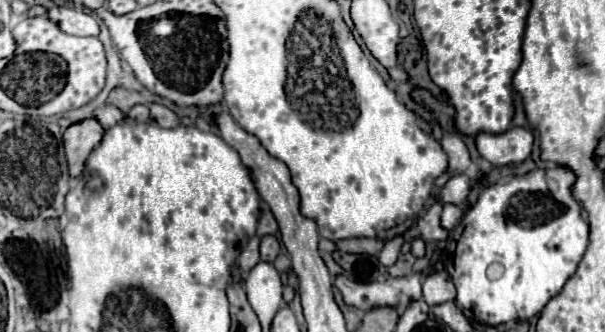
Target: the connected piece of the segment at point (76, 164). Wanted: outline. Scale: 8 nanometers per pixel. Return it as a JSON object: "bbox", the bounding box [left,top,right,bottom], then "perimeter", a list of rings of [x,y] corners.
{"bbox":[63,117,103,177],"perimeter":[[[93,117],[73,123],[65,129],[63,145],[65,145],[71,177],[79,177],[83,173],[89,153],[101,143],[101,139],[103,139],[103,127]]]}

